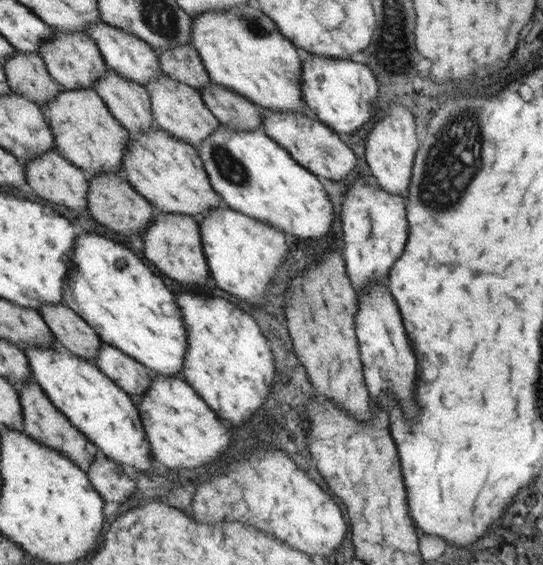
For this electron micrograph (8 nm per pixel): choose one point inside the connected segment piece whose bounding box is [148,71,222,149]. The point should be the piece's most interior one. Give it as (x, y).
(180, 108)

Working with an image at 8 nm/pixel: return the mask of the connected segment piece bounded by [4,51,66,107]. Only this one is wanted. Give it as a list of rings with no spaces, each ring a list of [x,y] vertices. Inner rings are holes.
[[[17,51],[4,65],[13,90],[43,107],[66,89],[54,78],[41,53],[26,54]]]

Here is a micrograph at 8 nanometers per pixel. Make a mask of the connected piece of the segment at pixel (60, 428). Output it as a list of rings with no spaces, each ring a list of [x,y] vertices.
[[[33,379],[32,382],[27,382],[20,391],[25,406],[25,433],[36,438],[38,442],[67,454],[89,473],[93,464],[97,462],[99,446],[89,439],[88,434],[84,434],[77,426],[74,426],[74,423],[60,411],[38,381]]]

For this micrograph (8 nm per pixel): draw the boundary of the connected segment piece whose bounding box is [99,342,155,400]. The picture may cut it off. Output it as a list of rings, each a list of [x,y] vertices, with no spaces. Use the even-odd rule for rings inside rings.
[[[106,342],[99,354],[99,364],[126,392],[142,400],[154,382],[154,372],[123,350]]]

